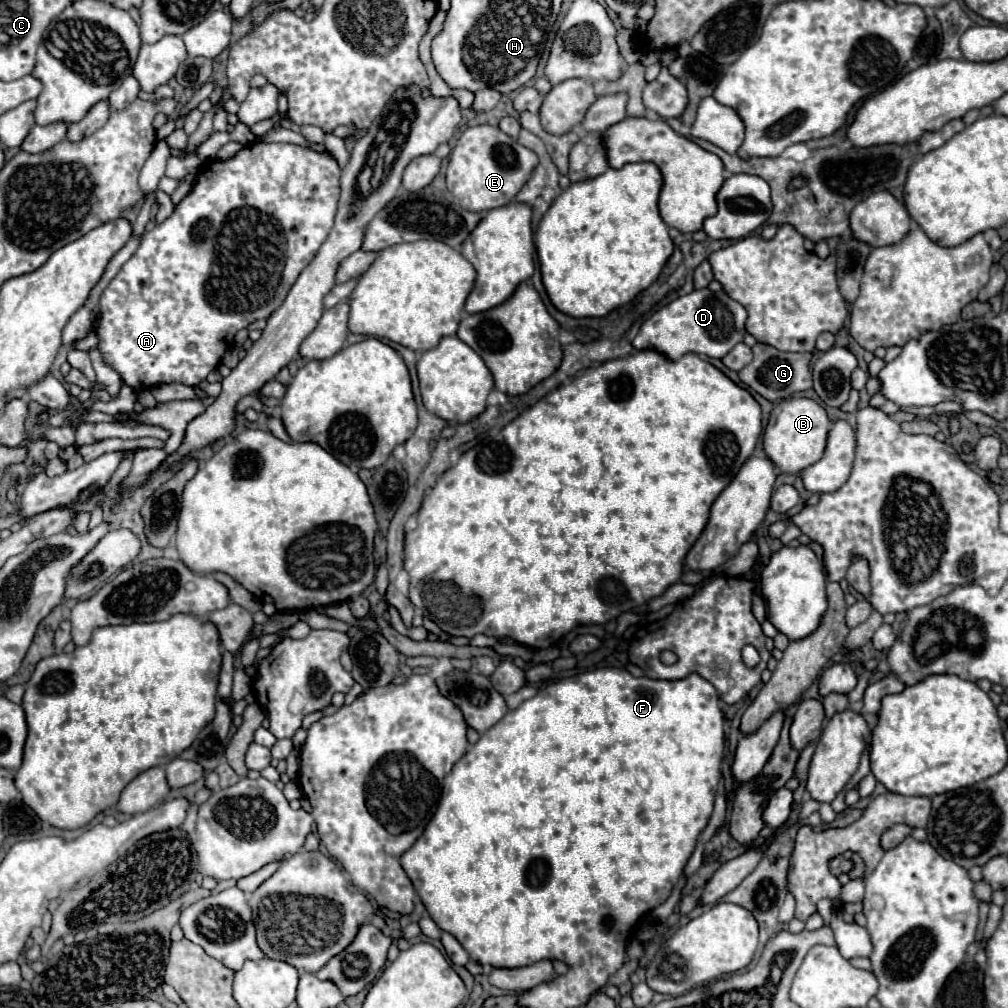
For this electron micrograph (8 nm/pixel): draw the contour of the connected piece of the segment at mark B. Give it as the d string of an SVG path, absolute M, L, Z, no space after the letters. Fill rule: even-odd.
M792 397L774 405L768 425L764 429L764 453L782 473L794 475L816 463L826 447L826 435L830 431L830 419L826 411L812 399Z

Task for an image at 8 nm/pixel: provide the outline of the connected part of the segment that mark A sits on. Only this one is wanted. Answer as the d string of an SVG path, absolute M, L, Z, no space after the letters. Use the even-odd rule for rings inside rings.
M258 141L248 147L244 147L240 153L236 153L232 159L226 161L210 161L204 165L196 177L194 189L174 207L174 213L164 221L154 225L150 231L144 233L142 243L138 251L126 261L120 269L120 273L108 283L100 297L100 309L102 309L102 319L100 319L100 345L98 349L102 351L104 359L108 365L112 365L122 381L126 381L132 389L148 389L158 383L174 383L180 381L184 385L198 385L200 381L206 379L206 375L218 367L220 357L224 355L226 349L230 349L234 335L248 327L256 319L268 319L268 315L282 305L286 299L290 287L294 285L296 277L302 273L302 269L314 259L316 251L320 245L326 241L334 215L336 215L336 203L340 195L340 169L336 165L336 159L330 153L316 153L292 143L266 143Z

